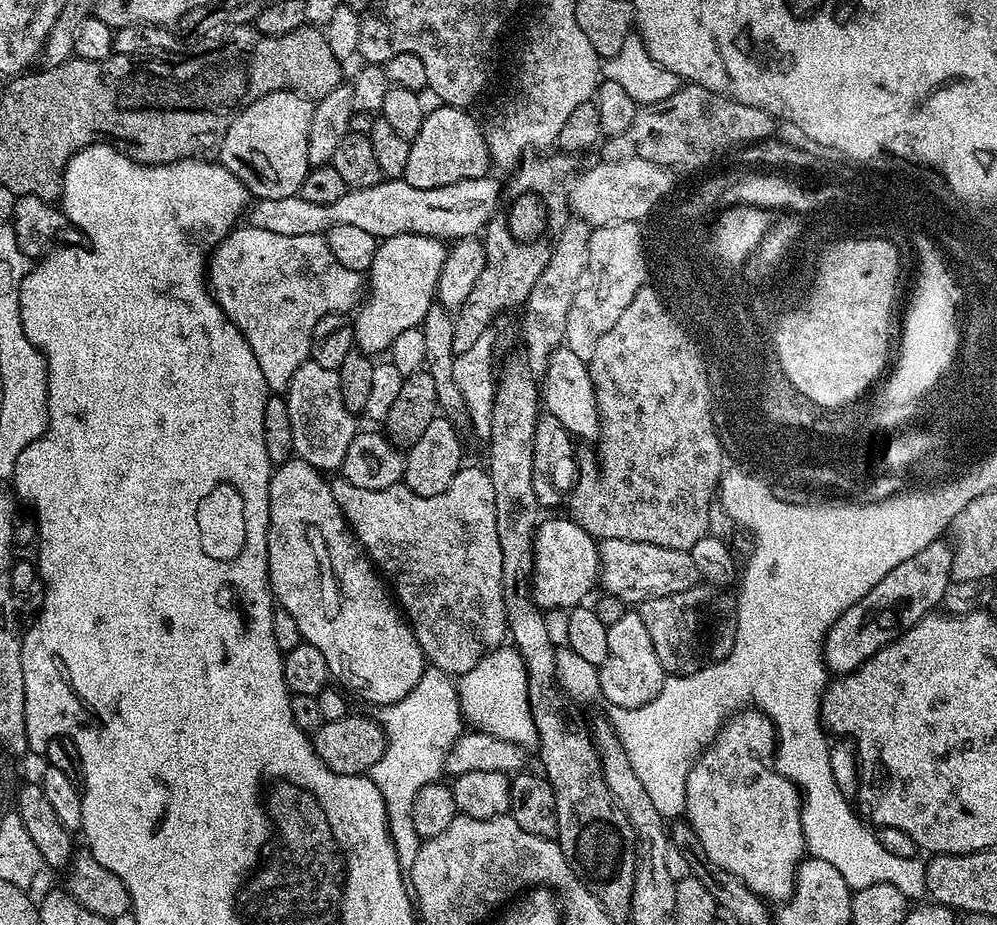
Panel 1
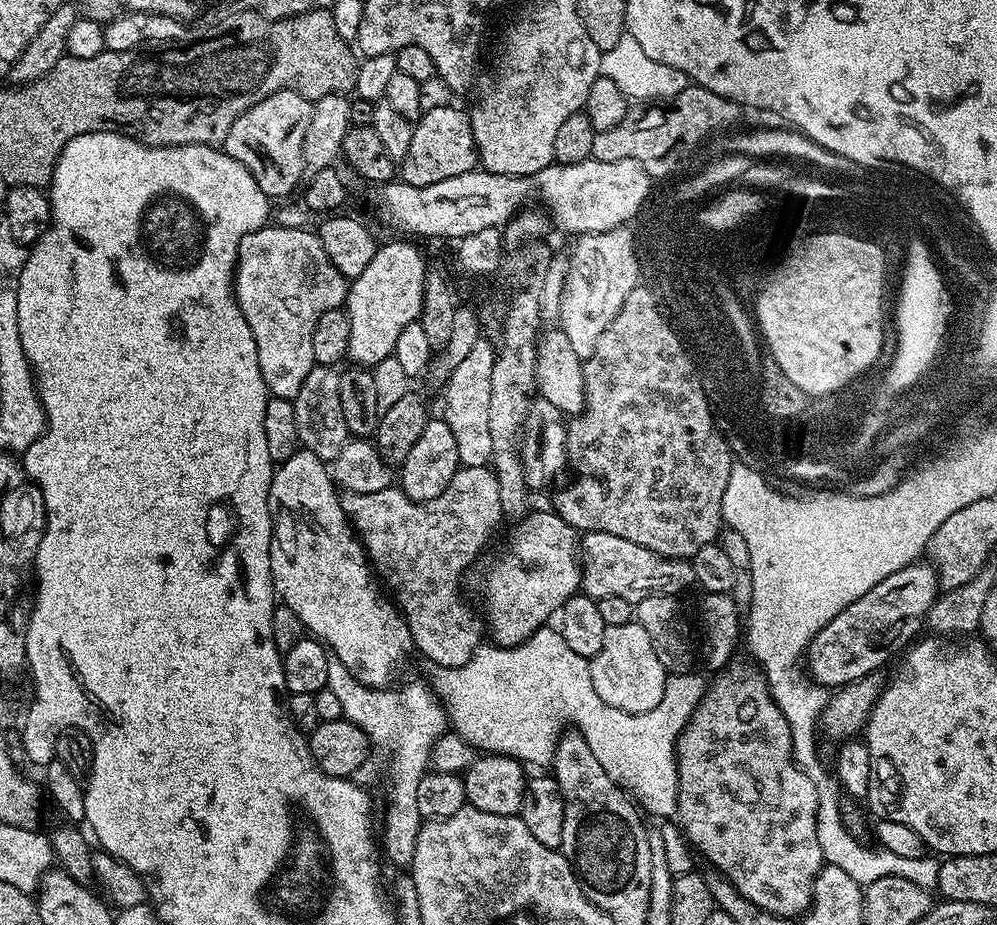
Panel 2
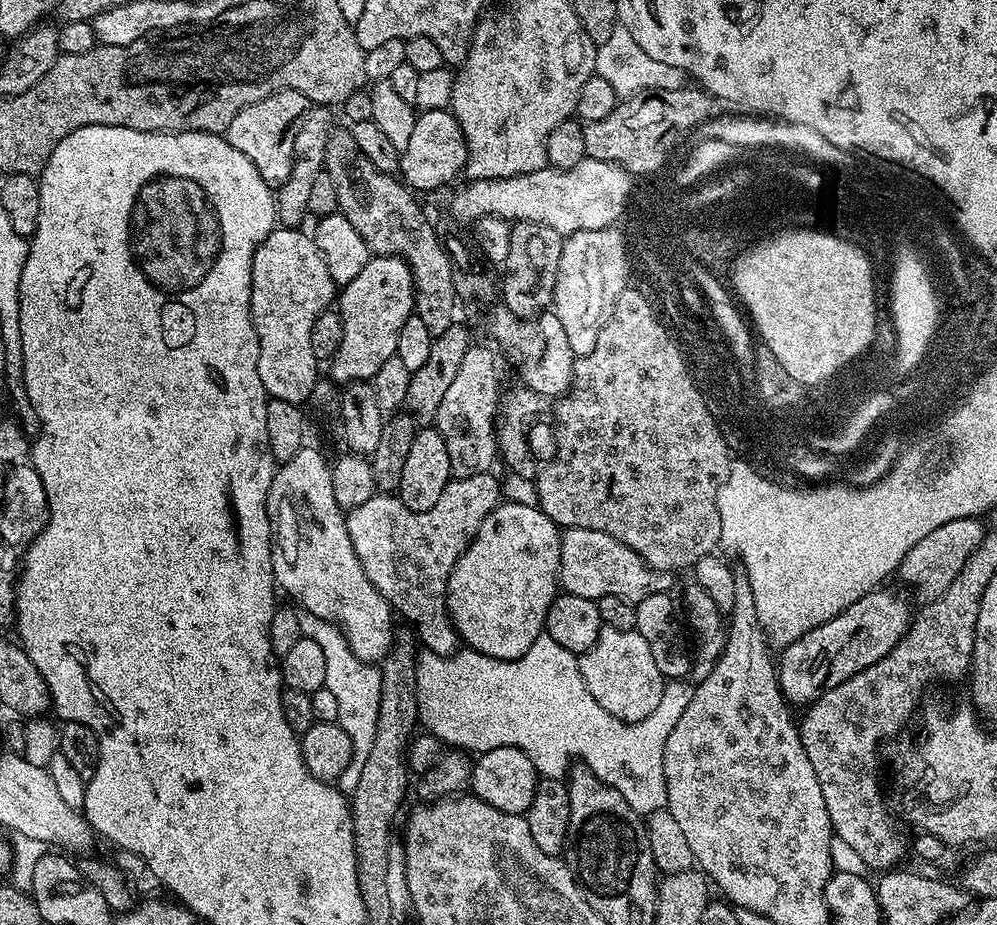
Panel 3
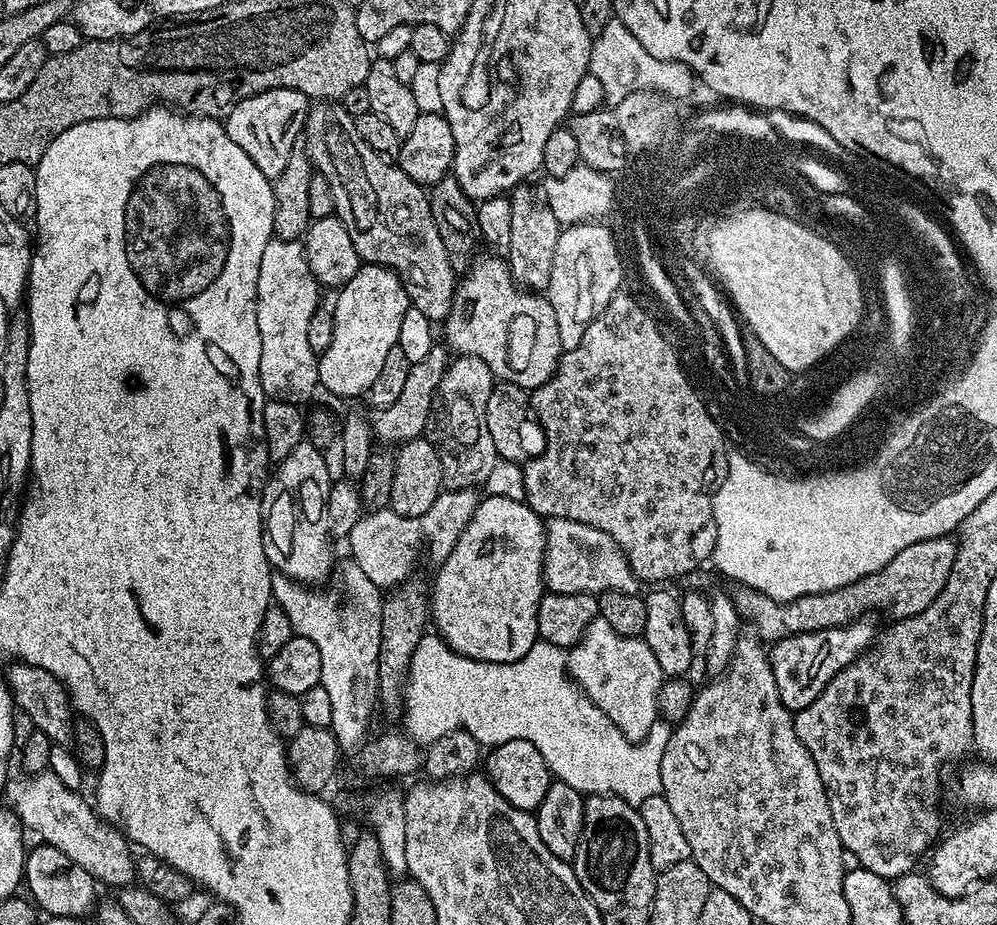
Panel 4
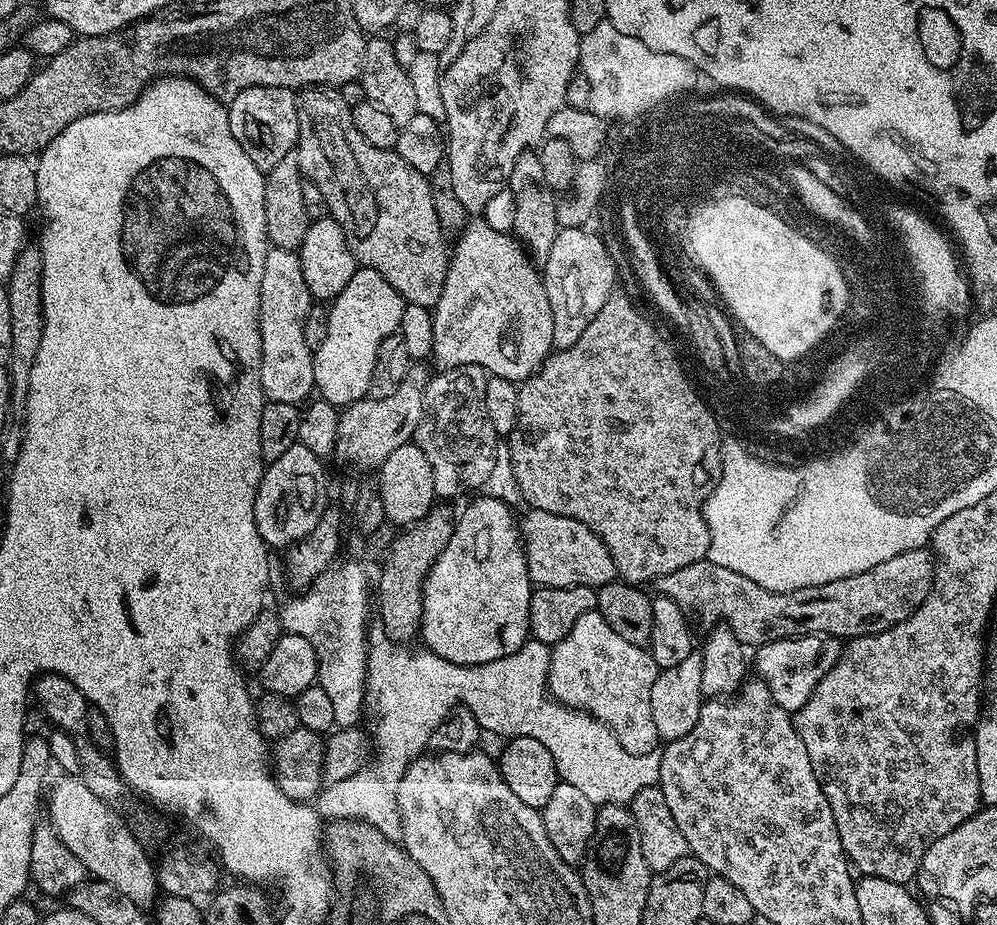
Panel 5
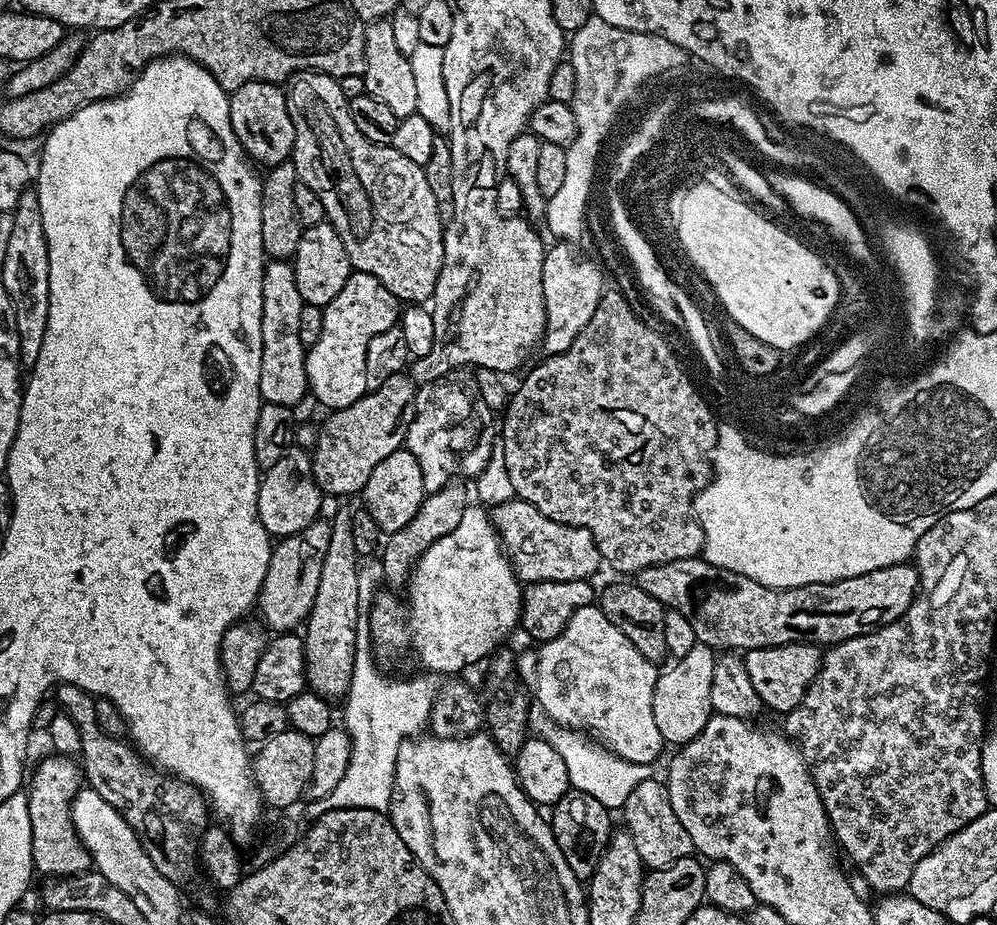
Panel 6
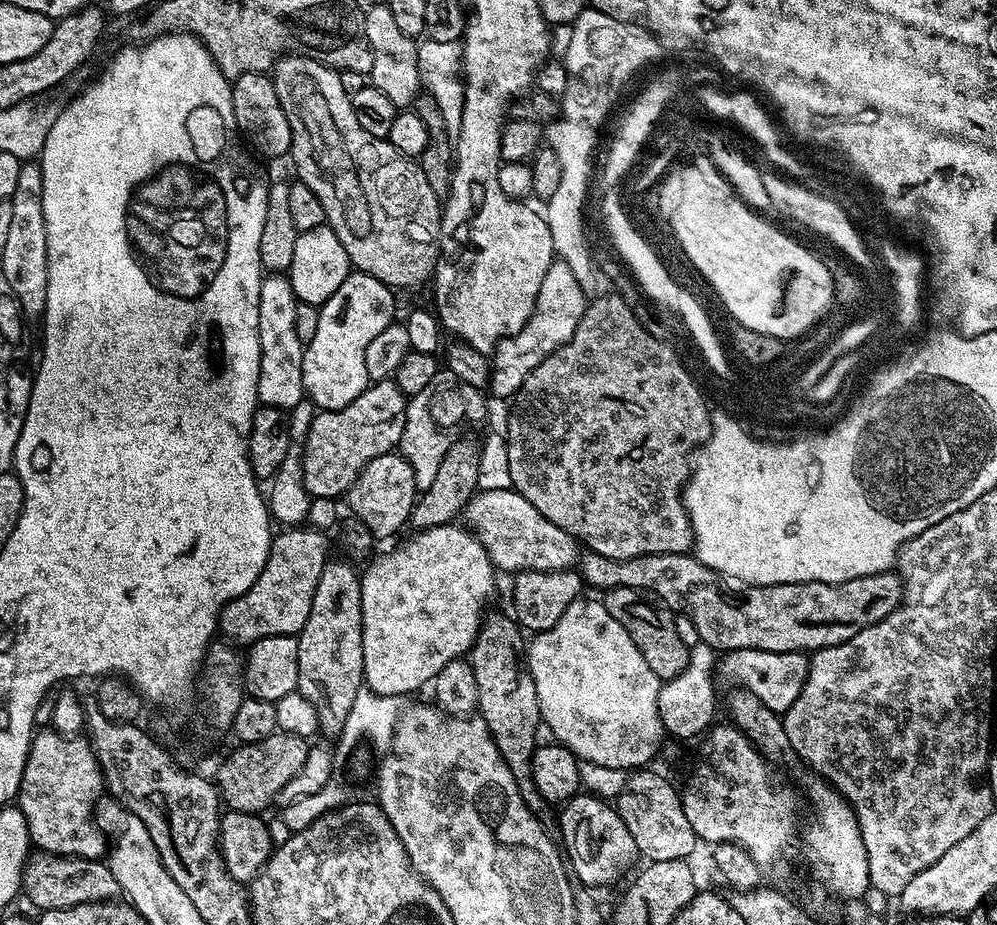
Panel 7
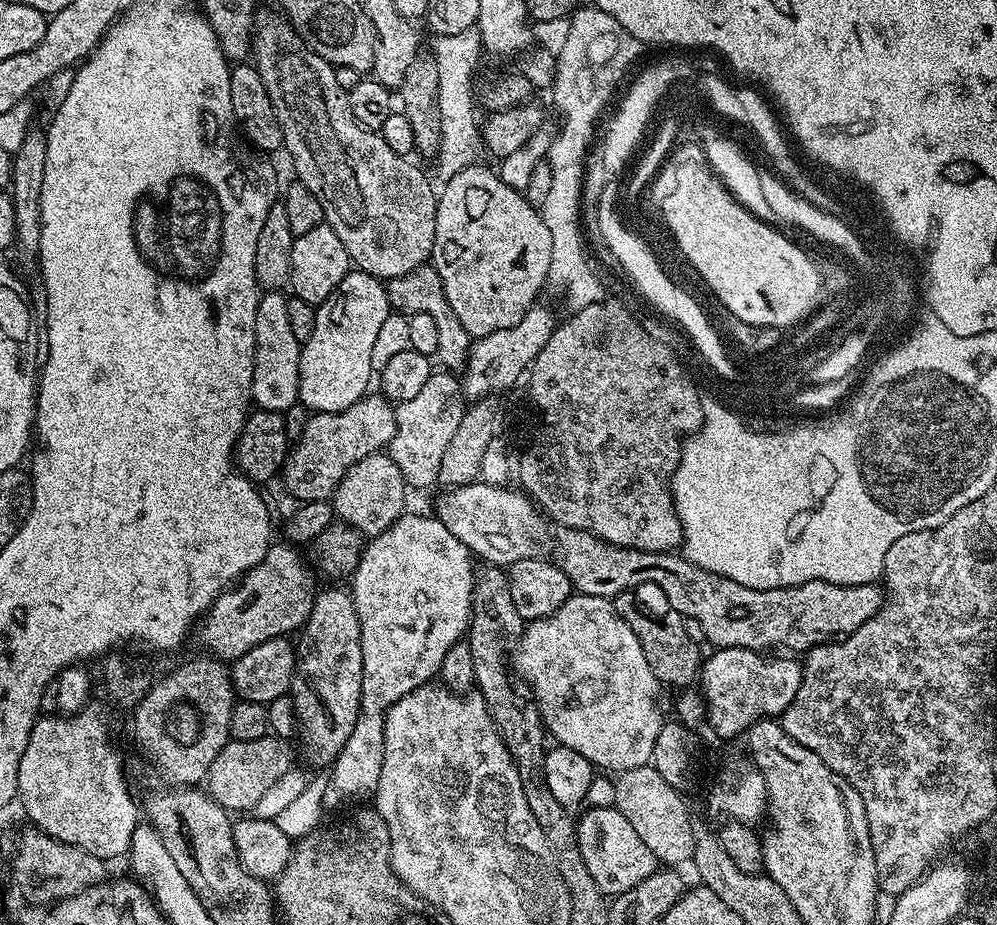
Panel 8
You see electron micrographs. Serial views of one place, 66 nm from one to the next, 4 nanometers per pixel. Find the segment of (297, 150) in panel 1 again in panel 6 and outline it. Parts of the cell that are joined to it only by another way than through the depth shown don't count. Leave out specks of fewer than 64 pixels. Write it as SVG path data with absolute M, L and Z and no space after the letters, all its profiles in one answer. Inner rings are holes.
M251 80L231 92L228 101L234 134L244 151L257 165L282 164L291 157L296 131L294 122L290 122L285 89L280 84L272 84L269 80Z

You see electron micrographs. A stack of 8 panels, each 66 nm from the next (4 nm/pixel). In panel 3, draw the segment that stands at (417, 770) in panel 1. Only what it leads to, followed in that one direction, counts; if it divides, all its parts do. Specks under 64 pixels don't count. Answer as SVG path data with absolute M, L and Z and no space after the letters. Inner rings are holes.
M301 615L300 634L318 642L318 646L322 646L322 655L326 658L324 687L334 693L334 698L338 702L336 723L342 726L342 730L346 730L346 738L350 738L352 743L352 761L346 766L346 770L342 770L338 781L340 791L350 794L356 788L358 774L364 767L364 760L372 747L372 740L376 737L378 708L382 694L380 670L379 667L358 659L350 650L346 638L341 634L339 628L330 622L320 620L316 616Z

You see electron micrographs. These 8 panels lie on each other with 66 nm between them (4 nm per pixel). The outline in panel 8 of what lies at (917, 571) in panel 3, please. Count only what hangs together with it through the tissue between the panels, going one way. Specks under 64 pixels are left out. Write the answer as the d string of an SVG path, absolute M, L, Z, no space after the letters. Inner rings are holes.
M561 527L556 536L556 556L554 562L566 574L566 578L570 578L573 589L581 596L606 596L613 597L623 592L631 592L640 590L643 584L653 584L662 595L668 599L667 607L671 611L677 612L684 619L694 618L702 624L705 631L705 641L715 645L716 648L755 648L757 650L768 650L764 648L789 648L789 653L804 654L809 648L816 648L819 644L827 644L835 642L845 636L854 634L854 630L858 630L858 626L862 626L862 622L866 622L874 616L884 604L884 590L879 583L870 584L831 584L830 582L822 582L821 580L811 580L810 582L802 582L795 584L789 588L751 588L750 586L742 586L738 582L734 582L730 578L726 578L722 574L714 574L710 570L706 570L702 566L698 566L694 562L690 562L687 556L683 554L673 554L672 552L647 552L646 550L634 550L633 548L623 548L622 546L614 546L608 544L602 538L598 538L594 534L590 534L586 530L578 530L577 528Z

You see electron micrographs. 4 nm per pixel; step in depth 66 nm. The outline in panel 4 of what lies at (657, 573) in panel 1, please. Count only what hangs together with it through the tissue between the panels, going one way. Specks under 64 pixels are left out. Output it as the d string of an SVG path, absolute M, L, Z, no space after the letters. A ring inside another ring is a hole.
M557 516L547 521L544 533L544 587L548 592L590 594L598 598L603 592L637 594L641 591L641 581L637 580L634 570L630 570L627 554L610 534L594 530L589 524Z

